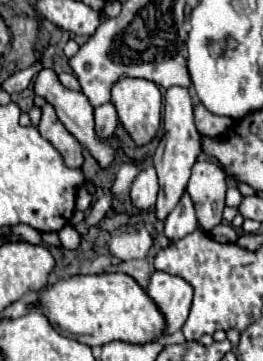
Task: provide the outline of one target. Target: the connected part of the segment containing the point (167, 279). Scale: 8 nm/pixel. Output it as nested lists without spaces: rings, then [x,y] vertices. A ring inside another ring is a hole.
[[[152,271],[146,293],[164,315],[166,327],[162,331],[162,337],[180,331],[190,311],[192,285],[178,276]]]

